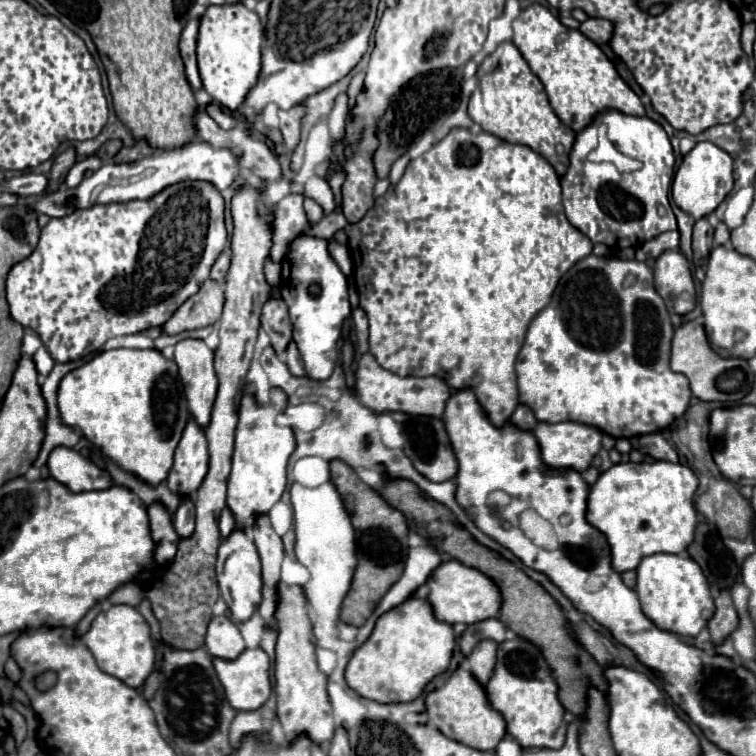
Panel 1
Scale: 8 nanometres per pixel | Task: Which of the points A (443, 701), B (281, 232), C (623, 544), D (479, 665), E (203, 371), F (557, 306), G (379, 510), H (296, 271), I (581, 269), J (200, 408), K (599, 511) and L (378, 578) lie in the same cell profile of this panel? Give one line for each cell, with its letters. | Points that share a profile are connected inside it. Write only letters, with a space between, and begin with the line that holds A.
A
B
C K
D
E J
F I
G L
H

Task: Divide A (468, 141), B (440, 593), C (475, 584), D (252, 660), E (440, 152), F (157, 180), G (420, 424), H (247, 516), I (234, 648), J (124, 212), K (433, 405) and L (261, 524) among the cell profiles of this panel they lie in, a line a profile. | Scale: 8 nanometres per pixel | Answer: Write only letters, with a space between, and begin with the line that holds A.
A E
B C
D
F
G
H
I
J
K
L

